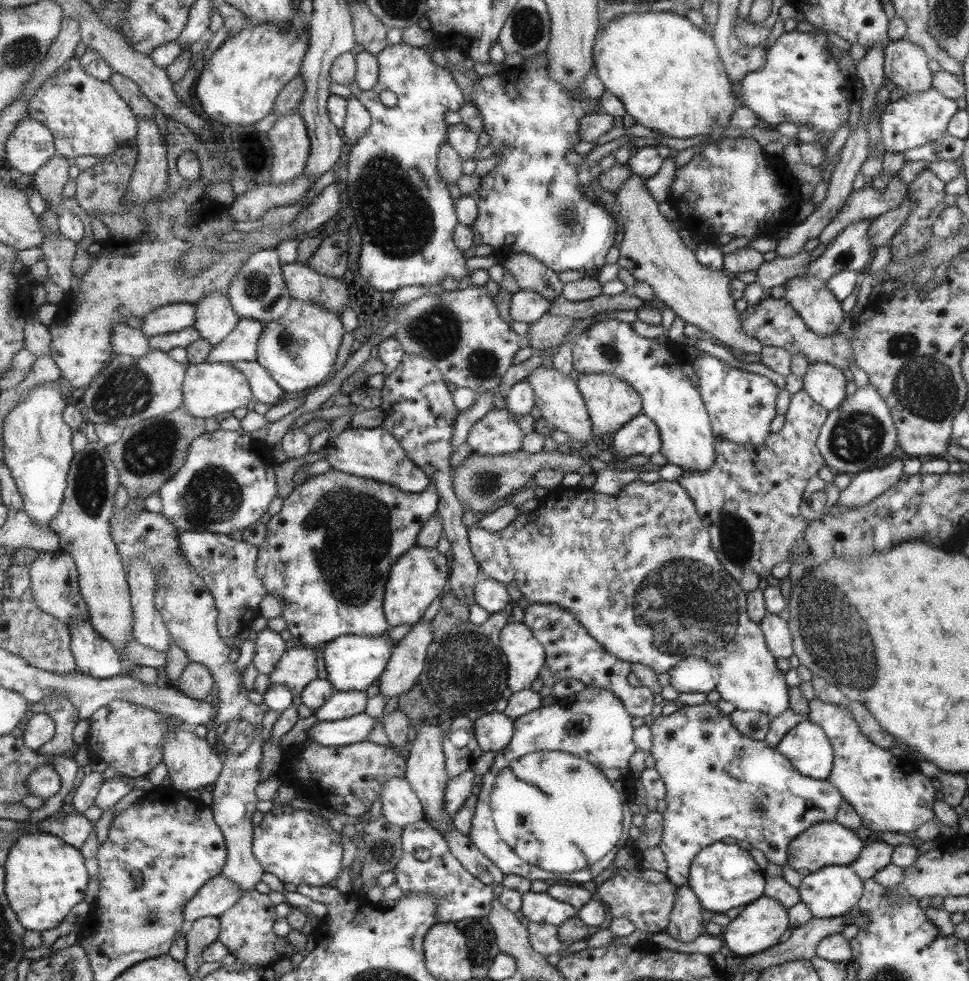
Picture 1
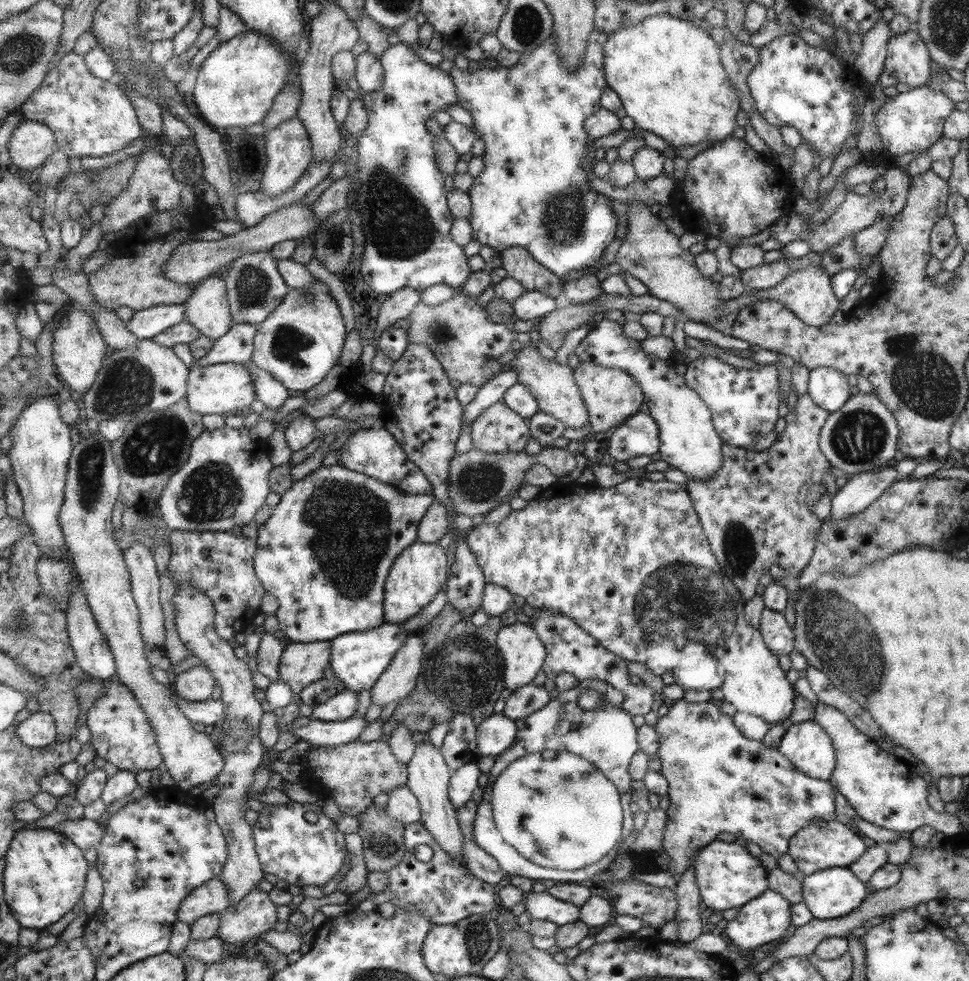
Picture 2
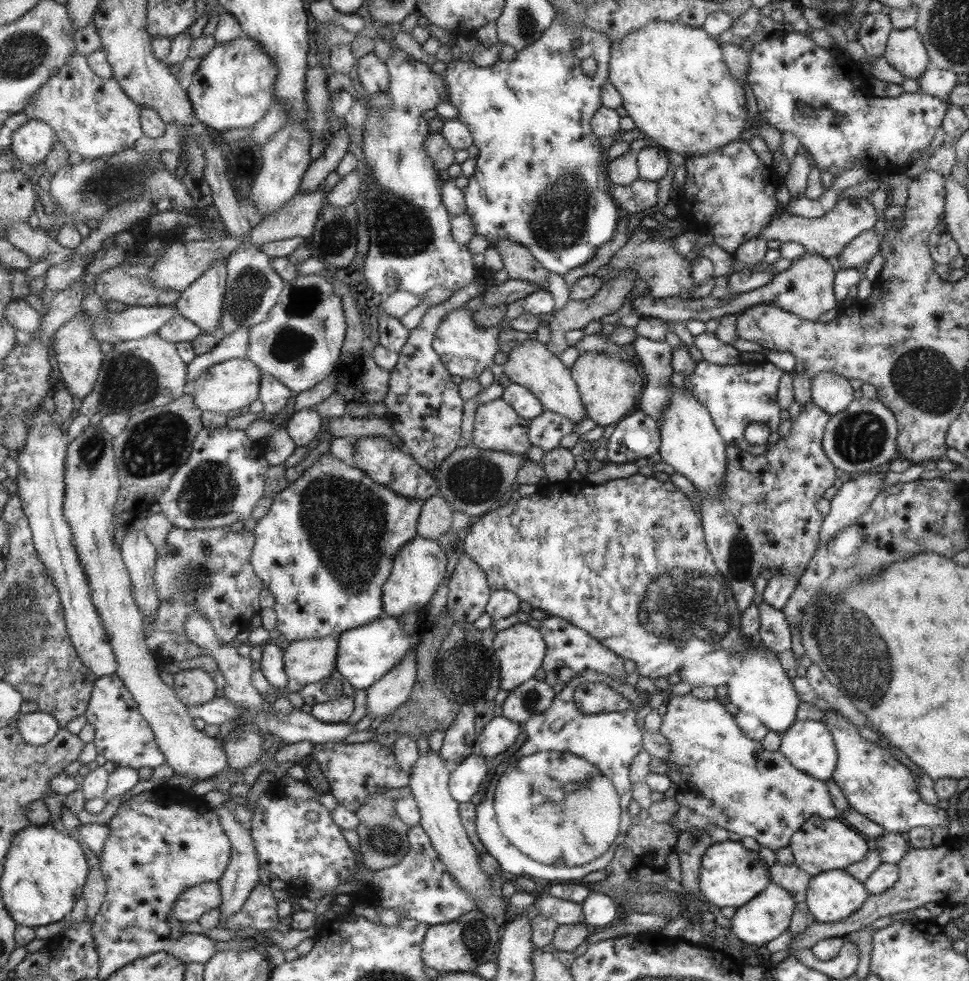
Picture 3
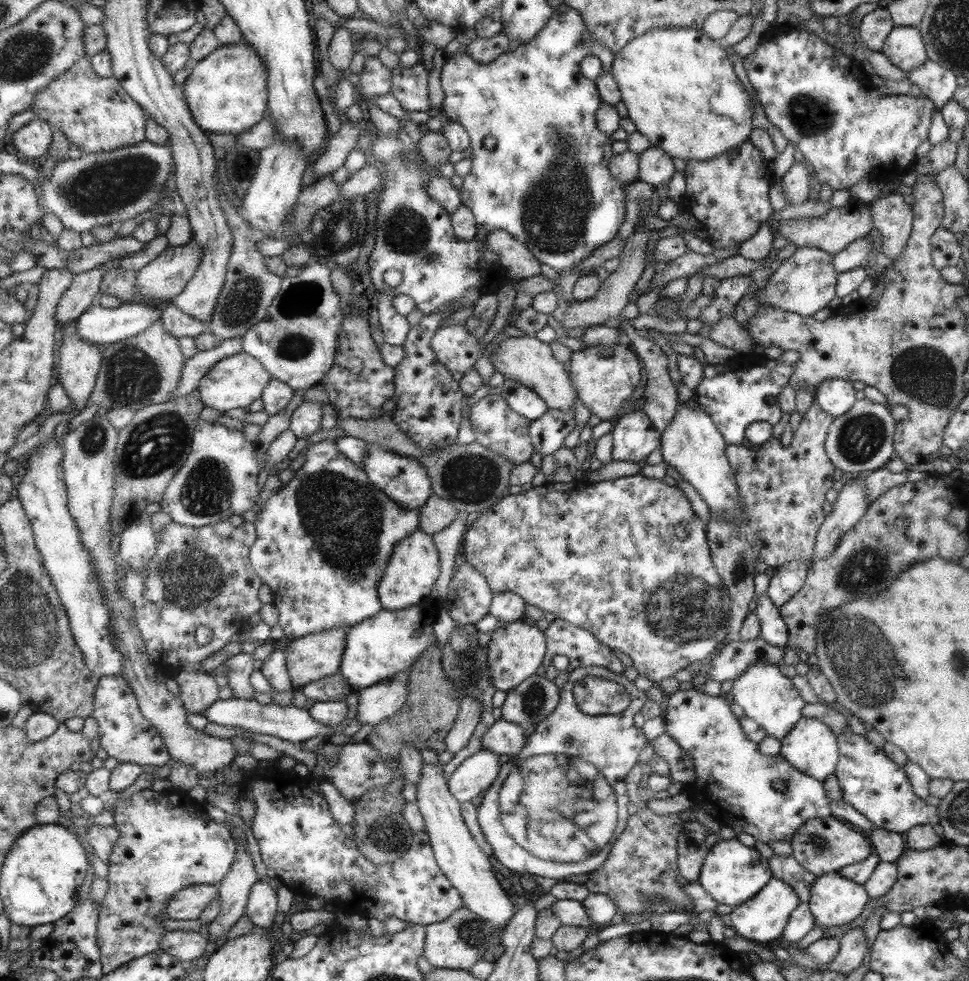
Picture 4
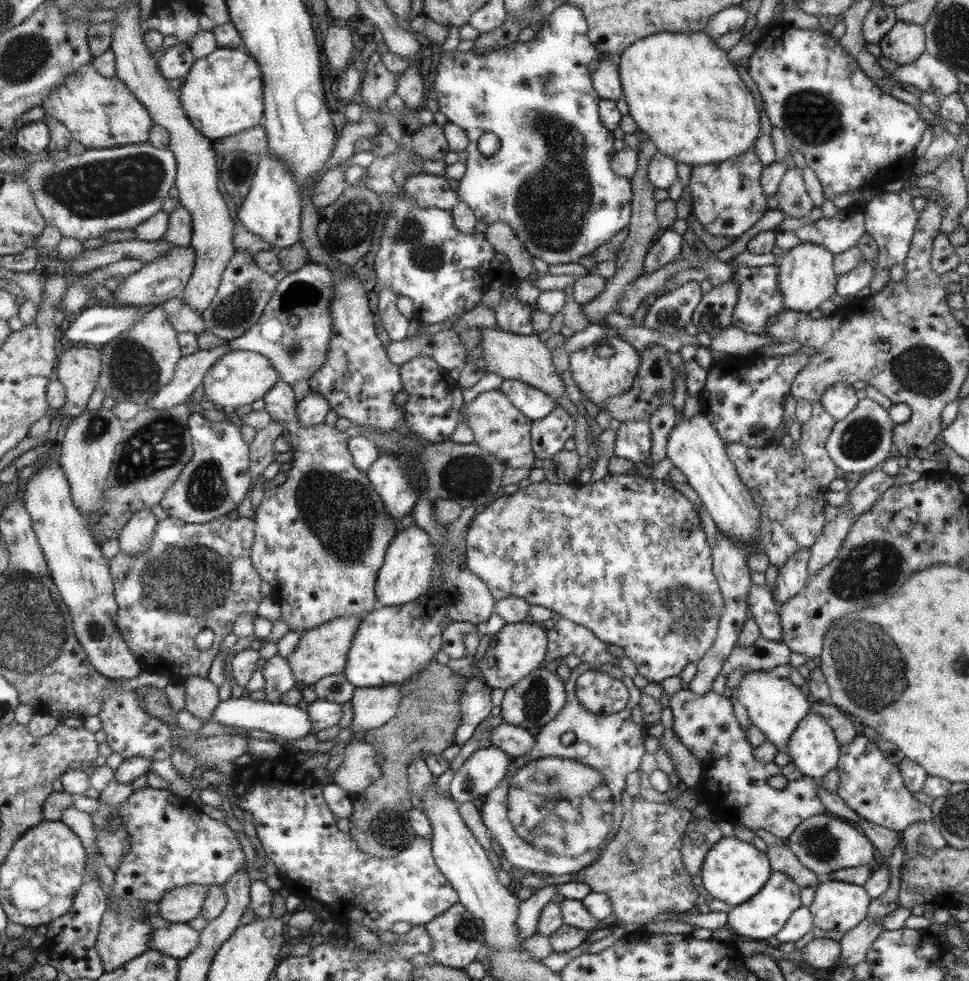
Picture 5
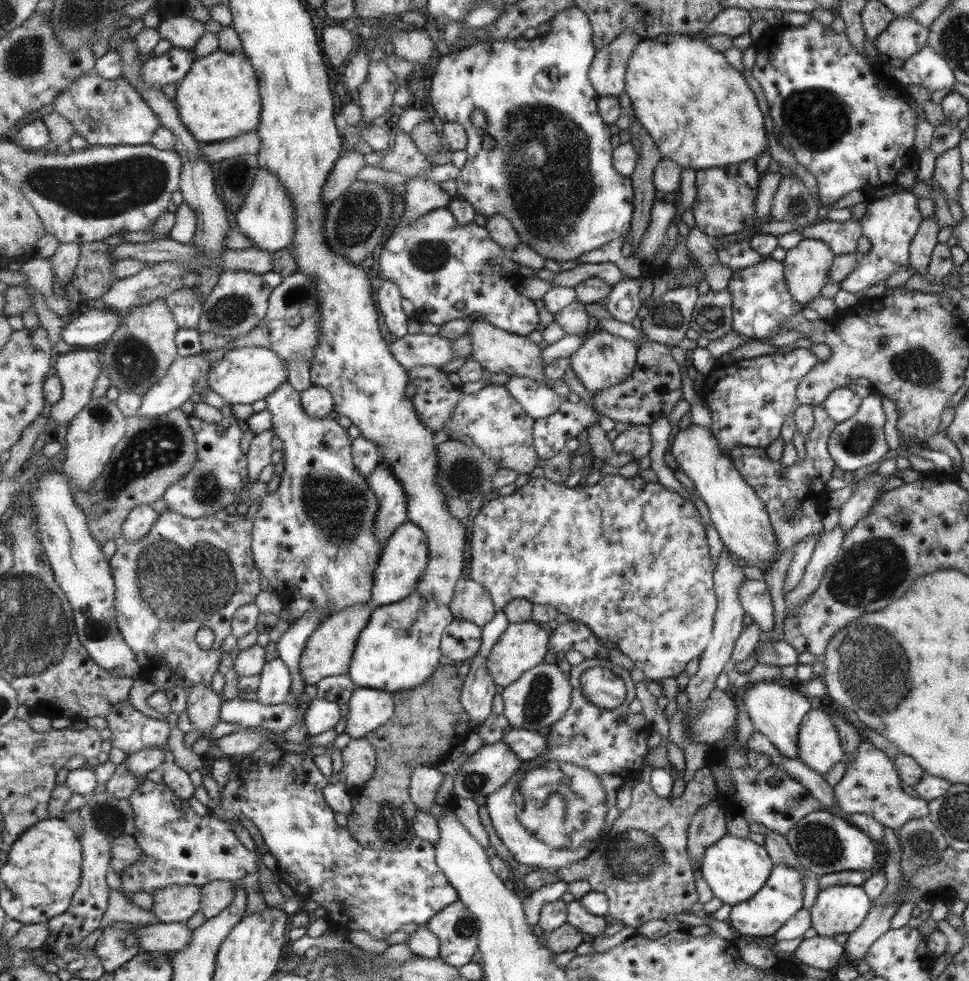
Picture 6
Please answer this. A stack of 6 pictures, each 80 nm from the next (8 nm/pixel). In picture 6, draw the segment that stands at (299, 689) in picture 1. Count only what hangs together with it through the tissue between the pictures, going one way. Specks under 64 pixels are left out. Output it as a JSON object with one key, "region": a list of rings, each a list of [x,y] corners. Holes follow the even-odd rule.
{"region":[[[370,601],[365,604],[348,606],[345,610],[327,615],[323,619],[317,630],[309,636],[301,655],[301,673],[303,673],[304,681],[307,684],[316,685],[327,677],[348,675],[355,647],[373,610],[374,605]]]}

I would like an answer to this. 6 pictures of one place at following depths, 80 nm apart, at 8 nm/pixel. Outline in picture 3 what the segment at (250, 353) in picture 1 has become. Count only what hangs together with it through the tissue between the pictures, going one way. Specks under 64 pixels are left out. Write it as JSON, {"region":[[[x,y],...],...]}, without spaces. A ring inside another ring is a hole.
{"region":[[[241,327],[234,333],[223,336],[221,342],[211,352],[197,356],[188,365],[190,380],[189,386],[195,384],[194,380],[201,371],[206,371],[214,364],[233,360],[234,358],[248,358],[251,331],[249,327]]]}

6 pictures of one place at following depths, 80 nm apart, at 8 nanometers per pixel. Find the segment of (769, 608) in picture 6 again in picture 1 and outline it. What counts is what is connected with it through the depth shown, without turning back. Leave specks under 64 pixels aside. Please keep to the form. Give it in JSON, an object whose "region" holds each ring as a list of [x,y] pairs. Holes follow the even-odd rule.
{"region":[[[766,612],[758,622],[768,651],[775,658],[789,658],[792,655],[792,638],[784,619]]]}

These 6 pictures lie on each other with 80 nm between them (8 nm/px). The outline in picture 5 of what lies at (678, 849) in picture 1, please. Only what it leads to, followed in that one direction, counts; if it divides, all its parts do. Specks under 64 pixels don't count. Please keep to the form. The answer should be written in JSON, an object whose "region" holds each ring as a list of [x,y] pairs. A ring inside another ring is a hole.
{"region":[[[681,689],[670,696],[667,704],[672,714],[672,733],[701,765],[699,781],[705,784],[702,803],[717,820],[739,824],[750,831],[764,830],[785,840],[802,820],[827,813],[818,796],[816,780],[799,774],[791,762],[778,768],[773,761],[762,764],[751,756],[746,734],[739,728],[727,698],[711,690],[699,696]],[[778,773],[786,778],[785,787],[779,790],[767,785],[767,779]]]}

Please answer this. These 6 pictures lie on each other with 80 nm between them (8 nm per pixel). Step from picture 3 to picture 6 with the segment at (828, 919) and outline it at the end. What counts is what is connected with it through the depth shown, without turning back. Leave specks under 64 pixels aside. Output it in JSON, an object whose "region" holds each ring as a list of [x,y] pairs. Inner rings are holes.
{"region":[[[829,886],[820,890],[815,898],[815,903],[808,910],[810,914],[811,928],[817,936],[832,938],[837,934],[851,934],[862,923],[862,920],[871,911],[871,902],[866,892],[859,886]]]}

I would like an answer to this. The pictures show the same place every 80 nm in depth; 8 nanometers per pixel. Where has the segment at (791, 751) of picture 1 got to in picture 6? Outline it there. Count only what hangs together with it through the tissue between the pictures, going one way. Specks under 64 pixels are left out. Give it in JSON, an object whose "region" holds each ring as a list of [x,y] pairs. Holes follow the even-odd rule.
{"region":[[[823,708],[810,709],[798,728],[798,755],[809,770],[826,774],[844,758],[837,728]]]}

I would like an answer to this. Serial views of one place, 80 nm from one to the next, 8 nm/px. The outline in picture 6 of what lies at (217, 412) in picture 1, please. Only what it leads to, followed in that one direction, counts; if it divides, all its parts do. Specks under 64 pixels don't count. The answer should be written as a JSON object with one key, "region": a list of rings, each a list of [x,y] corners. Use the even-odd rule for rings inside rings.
{"region":[[[244,346],[225,353],[222,359],[212,362],[208,372],[208,387],[213,389],[227,403],[249,404],[254,406],[259,401],[266,400],[277,388],[288,381],[287,362],[277,352],[266,346]]]}

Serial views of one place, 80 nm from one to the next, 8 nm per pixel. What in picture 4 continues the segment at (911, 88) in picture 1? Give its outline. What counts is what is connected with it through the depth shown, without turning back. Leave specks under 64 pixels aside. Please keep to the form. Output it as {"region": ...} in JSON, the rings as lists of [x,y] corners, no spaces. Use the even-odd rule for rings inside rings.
{"region":[[[894,26],[885,37],[883,56],[903,72],[914,70],[925,63],[925,42],[916,26]]]}

